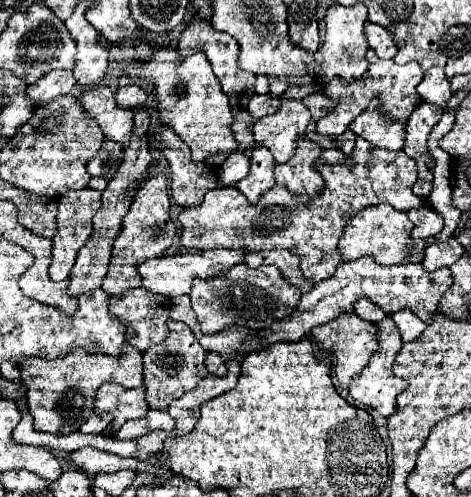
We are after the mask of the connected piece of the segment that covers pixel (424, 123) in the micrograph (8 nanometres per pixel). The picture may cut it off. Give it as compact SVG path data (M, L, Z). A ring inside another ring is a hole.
M421 102L421 104L417 104L417 108L413 110L413 114L407 122L407 140L405 140L403 152L409 154L411 158L415 158L415 162L417 162L419 178L413 186L413 194L421 196L421 198L427 198L429 190L433 188L433 184L429 180L427 140L429 140L433 126L441 120L441 114L443 114L443 110L439 106Z

